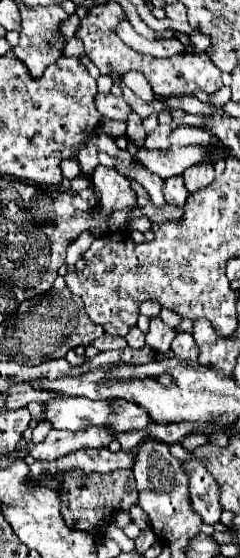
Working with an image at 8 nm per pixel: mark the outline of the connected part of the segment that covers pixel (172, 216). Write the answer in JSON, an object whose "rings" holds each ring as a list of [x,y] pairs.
{"rings":[[[148,203],[143,208],[138,208],[134,211],[131,211],[128,215],[128,219],[136,219],[141,218],[142,216],[146,216],[152,222],[177,222],[182,219],[183,210],[170,207],[169,205],[165,205],[163,208],[156,208],[152,203]]]}

